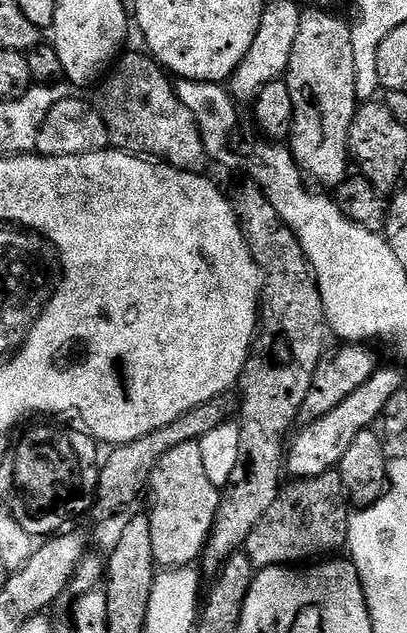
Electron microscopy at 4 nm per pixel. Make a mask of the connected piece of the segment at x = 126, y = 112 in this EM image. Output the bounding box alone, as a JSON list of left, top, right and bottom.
[97,53,209,171]

